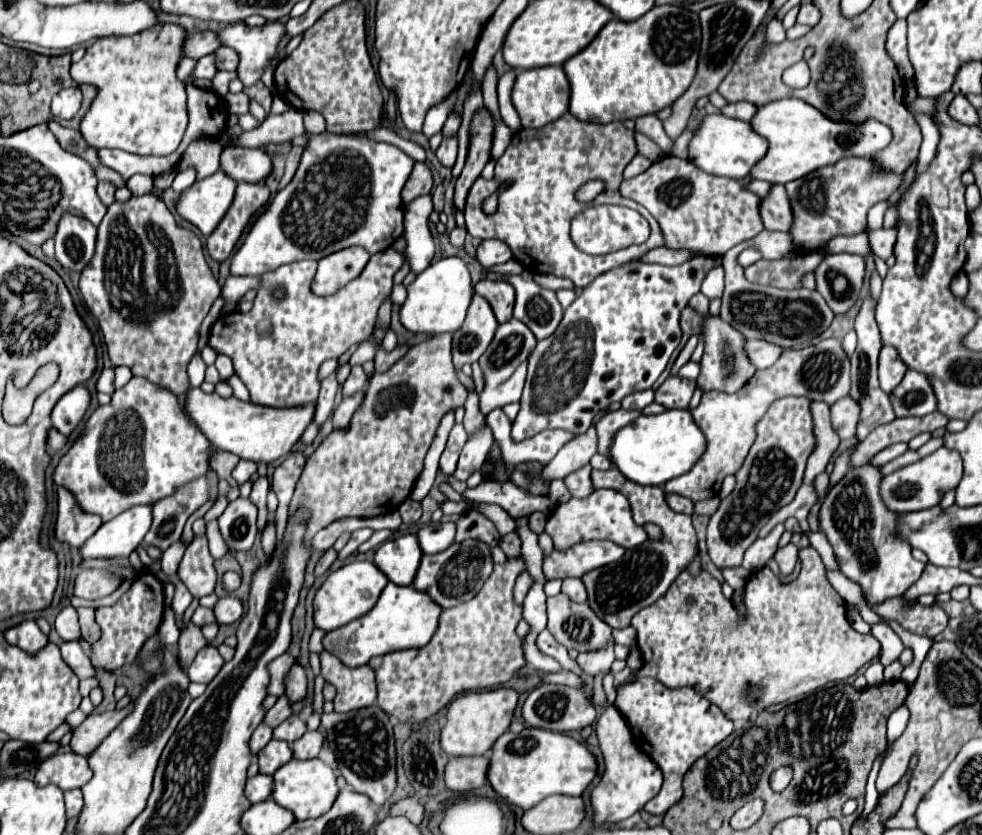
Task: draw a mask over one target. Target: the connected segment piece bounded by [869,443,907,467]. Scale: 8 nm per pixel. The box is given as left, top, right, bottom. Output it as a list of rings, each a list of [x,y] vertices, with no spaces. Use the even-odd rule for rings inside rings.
[[[895,443],[895,445],[889,445],[889,447],[885,447],[883,451],[879,451],[869,463],[873,463],[873,467],[881,467],[881,465],[889,463],[891,459],[899,457],[899,455],[905,453],[905,451],[907,451],[907,443]]]

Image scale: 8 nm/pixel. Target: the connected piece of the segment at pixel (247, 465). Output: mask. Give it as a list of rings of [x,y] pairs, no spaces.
[[[241,459],[241,461],[237,463],[237,467],[233,469],[233,479],[235,479],[237,483],[245,483],[245,481],[251,479],[251,475],[253,475],[255,471],[257,471],[257,465],[255,465],[253,461]]]

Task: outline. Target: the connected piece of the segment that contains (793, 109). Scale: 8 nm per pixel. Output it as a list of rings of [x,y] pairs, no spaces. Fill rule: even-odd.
[[[779,99],[773,103],[765,103],[757,107],[757,113],[749,121],[749,125],[753,125],[753,131],[757,131],[757,135],[765,137],[769,143],[769,151],[765,153],[765,157],[761,157],[761,161],[757,161],[751,177],[781,185],[799,179],[823,165],[837,163],[841,157],[869,157],[887,147],[891,141],[889,127],[875,119],[869,119],[861,125],[835,123],[801,99]]]

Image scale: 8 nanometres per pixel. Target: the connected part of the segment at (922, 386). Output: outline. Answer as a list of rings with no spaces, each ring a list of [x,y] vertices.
[[[907,371],[897,391],[891,395],[891,403],[897,417],[923,417],[937,409],[937,397],[929,387],[927,375],[919,371]]]

